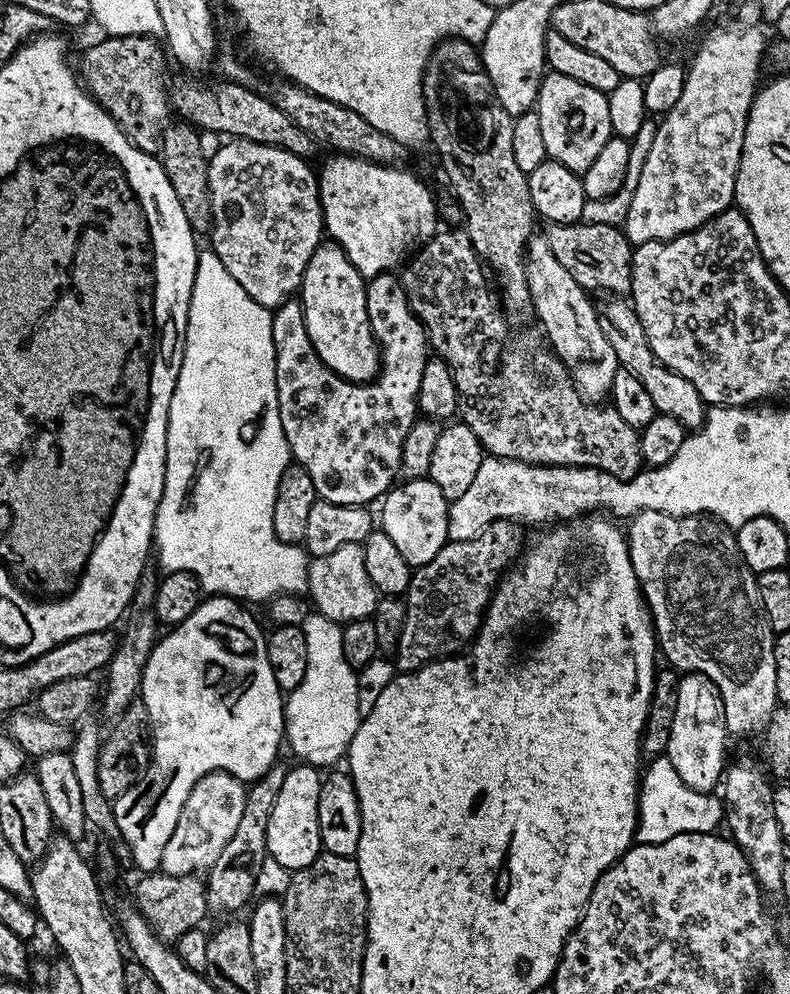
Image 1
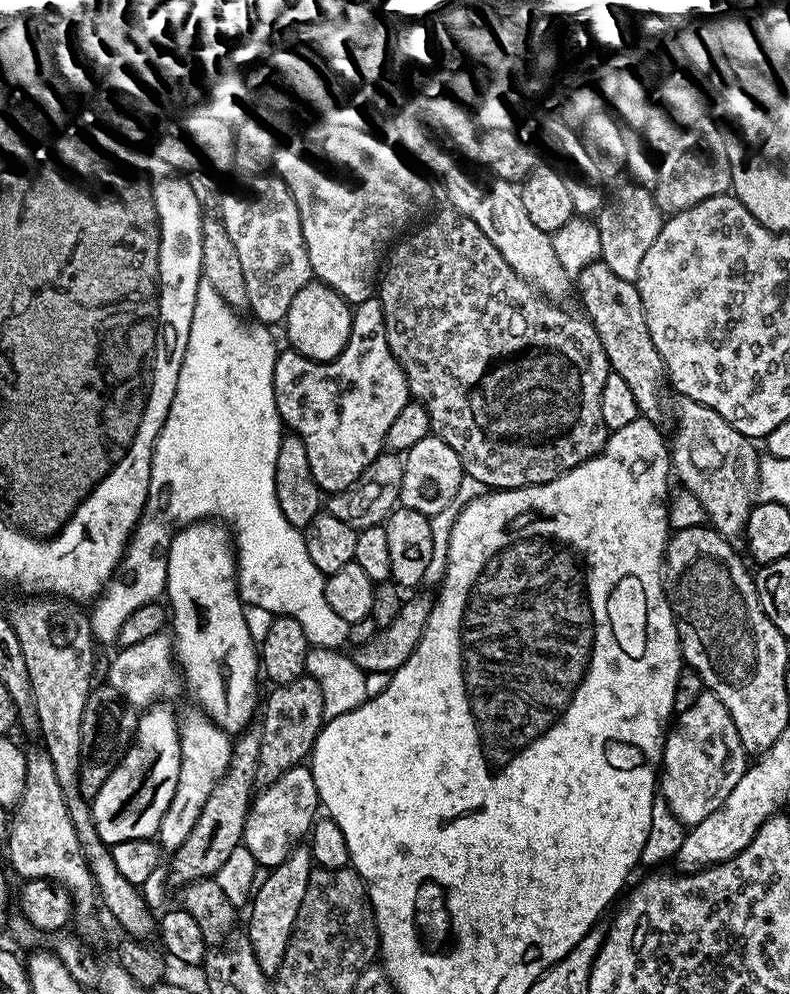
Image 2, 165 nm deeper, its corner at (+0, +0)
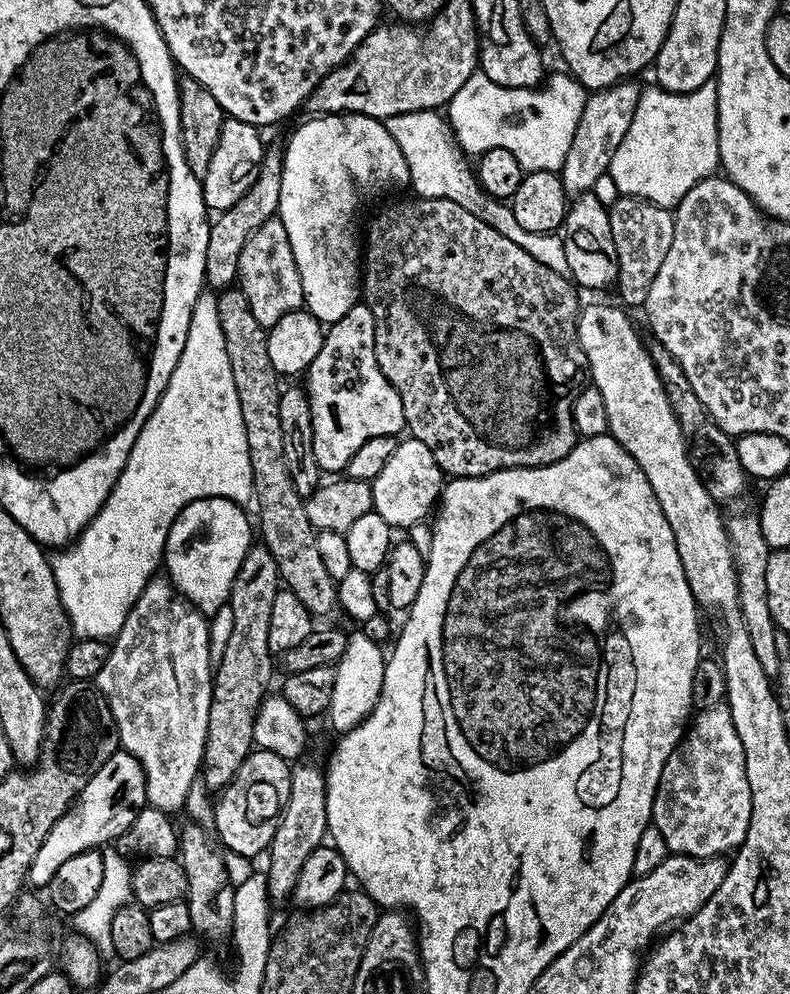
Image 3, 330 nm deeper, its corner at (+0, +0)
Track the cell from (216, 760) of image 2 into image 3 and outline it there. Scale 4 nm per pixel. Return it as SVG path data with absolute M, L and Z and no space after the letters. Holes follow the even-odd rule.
M157 574L148 581L148 585L142 590L142 594L134 602L130 614L126 614L126 622L122 630L117 632L110 644L110 651L102 670L97 674L94 681L100 694L110 706L112 717L116 719L116 729L120 735L120 748L123 751L134 754L144 771L146 778L146 794L148 795L148 804L157 808L158 811L167 814L175 814L181 811L187 802L187 792L190 790L190 784L194 778L201 775L204 762L204 747L206 746L206 730L208 729L208 719L210 718L210 702L212 701L212 674L214 671L214 659L211 656L211 642L209 640L209 621L205 613L193 608L179 592L172 586L172 581L167 575Z

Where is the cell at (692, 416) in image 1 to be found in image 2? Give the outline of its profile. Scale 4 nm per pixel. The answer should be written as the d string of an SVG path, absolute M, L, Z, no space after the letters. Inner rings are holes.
M683 398L677 399L674 404L674 424L676 433L670 436L670 464L674 469L674 476L681 480L683 491L694 494L704 508L707 523L715 528L727 540L735 541L736 536L745 535L748 519L752 513L752 505L757 503L760 486L760 461L756 456L756 448L749 437L744 436L722 414L710 410L710 406L702 406L702 402L694 402Z

